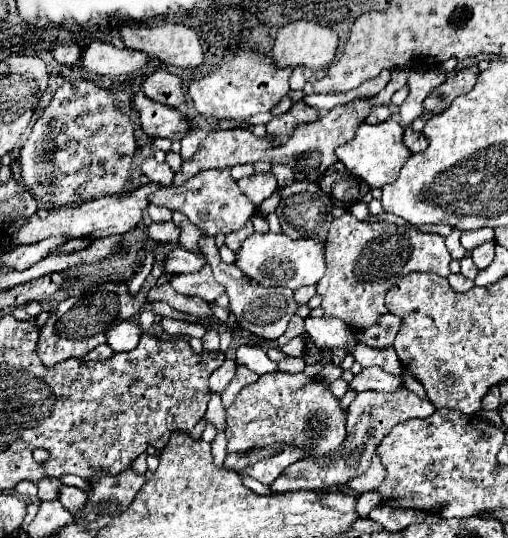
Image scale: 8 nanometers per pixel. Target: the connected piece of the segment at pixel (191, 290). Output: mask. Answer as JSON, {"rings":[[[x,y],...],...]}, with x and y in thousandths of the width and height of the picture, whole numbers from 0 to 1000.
{"rings":[[[404,489],[404,500],[388,504],[388,507],[368,507],[368,511],[344,511],[333,530],[356,545],[356,548],[388,548],[404,559],[423,559],[435,545],[443,545],[443,537],[435,537],[435,530],[423,522],[411,493]]]}

